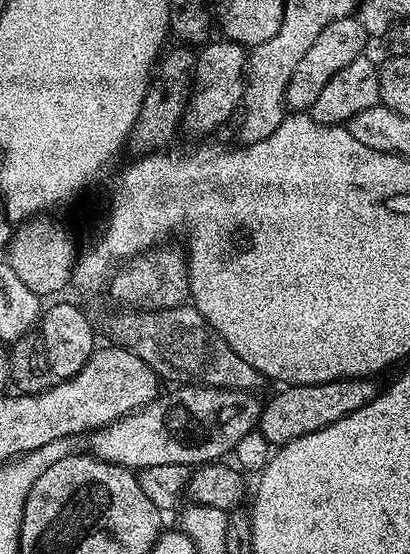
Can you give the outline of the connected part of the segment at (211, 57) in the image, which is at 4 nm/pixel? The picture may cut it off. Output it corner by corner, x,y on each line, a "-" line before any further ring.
218,38
201,53
197,53
194,62
194,78
190,94
190,103
186,106
184,128
190,132
210,132
217,124
222,124
239,107
246,75
248,52
235,40

